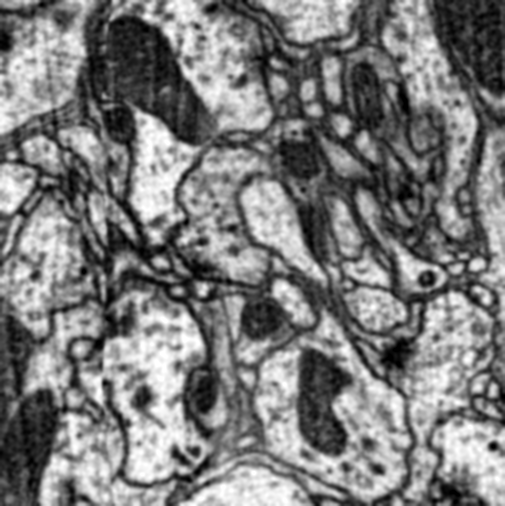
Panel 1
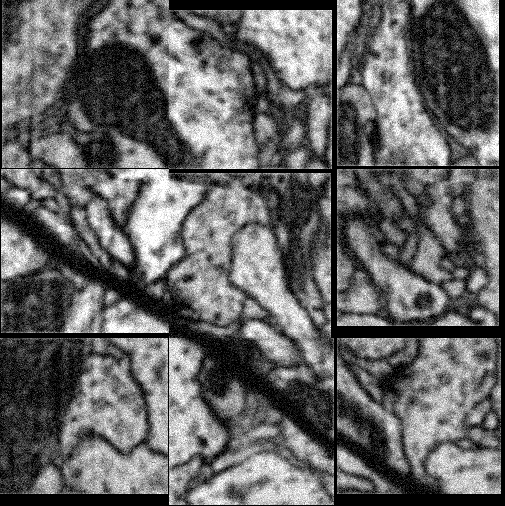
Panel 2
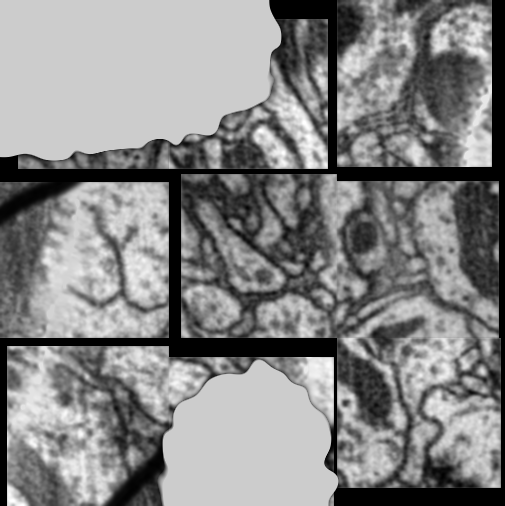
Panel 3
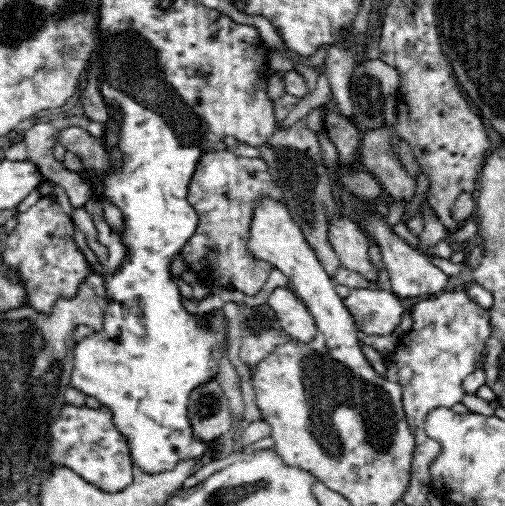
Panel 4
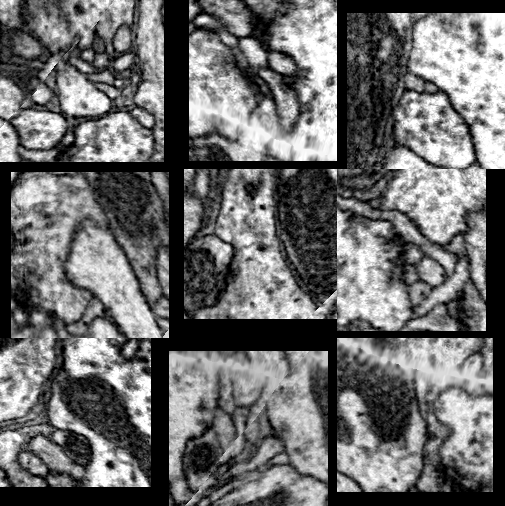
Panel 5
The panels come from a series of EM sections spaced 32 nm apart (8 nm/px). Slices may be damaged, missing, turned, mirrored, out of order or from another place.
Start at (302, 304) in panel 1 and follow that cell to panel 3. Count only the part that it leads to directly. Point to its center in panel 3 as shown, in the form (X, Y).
(283, 161)

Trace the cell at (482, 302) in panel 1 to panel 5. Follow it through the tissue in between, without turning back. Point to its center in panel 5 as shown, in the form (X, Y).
(139, 114)

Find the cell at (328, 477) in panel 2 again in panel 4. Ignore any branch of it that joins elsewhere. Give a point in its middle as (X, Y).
(331, 503)

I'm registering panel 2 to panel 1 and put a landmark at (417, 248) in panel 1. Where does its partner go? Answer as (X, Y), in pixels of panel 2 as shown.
(412, 267)

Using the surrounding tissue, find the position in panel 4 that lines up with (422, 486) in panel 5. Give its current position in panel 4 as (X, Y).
(410, 502)

